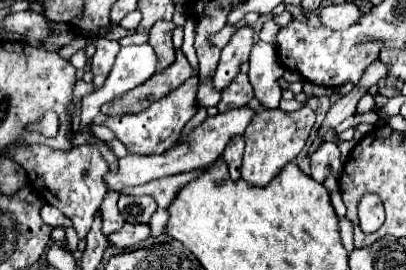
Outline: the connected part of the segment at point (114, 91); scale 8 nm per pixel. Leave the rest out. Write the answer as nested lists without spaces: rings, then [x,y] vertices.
[[[150,44],[126,46],[118,52],[114,68],[104,86],[82,98],[82,108],[88,114],[98,114],[100,106],[144,84],[156,72],[156,54]]]

